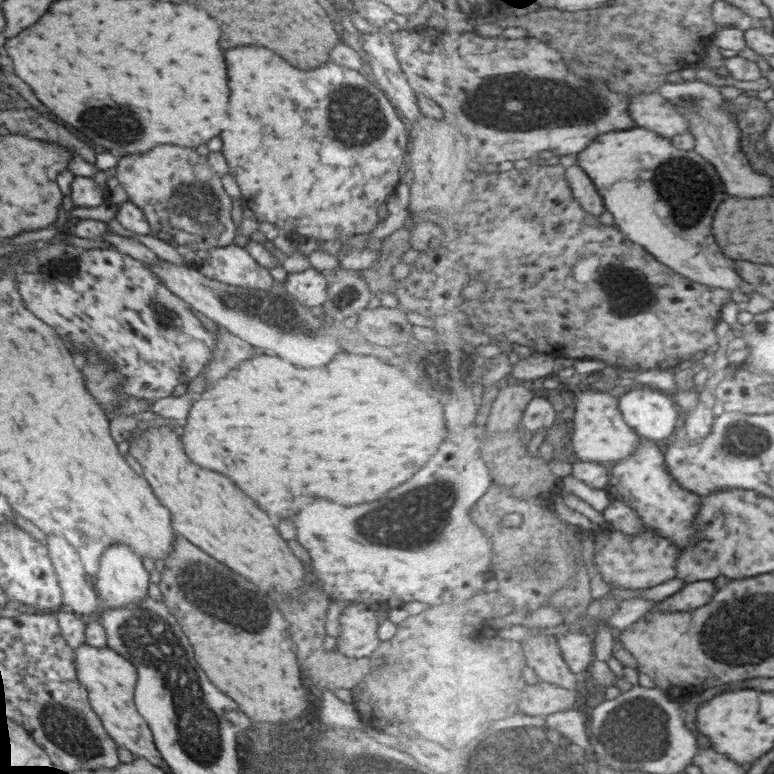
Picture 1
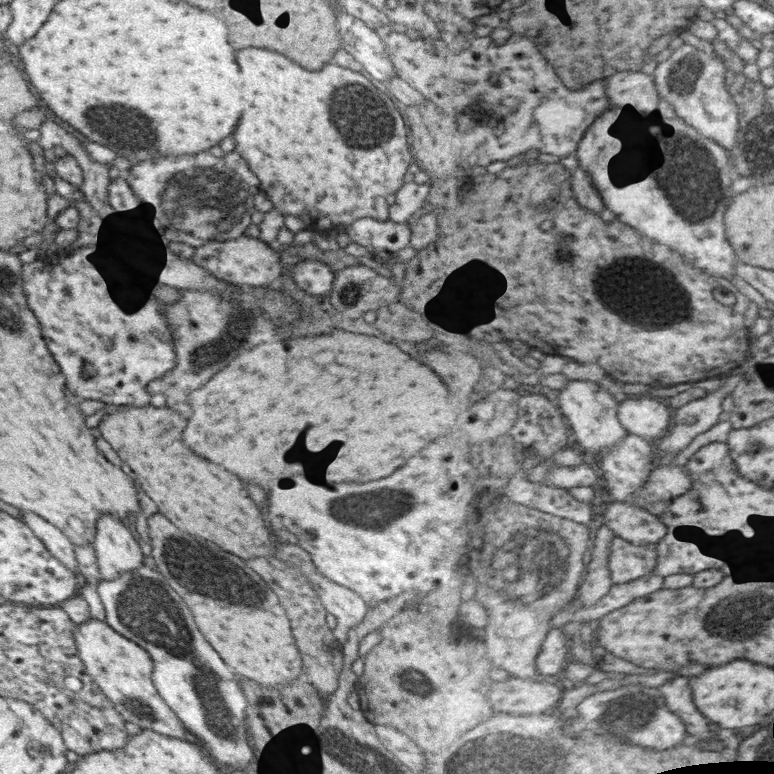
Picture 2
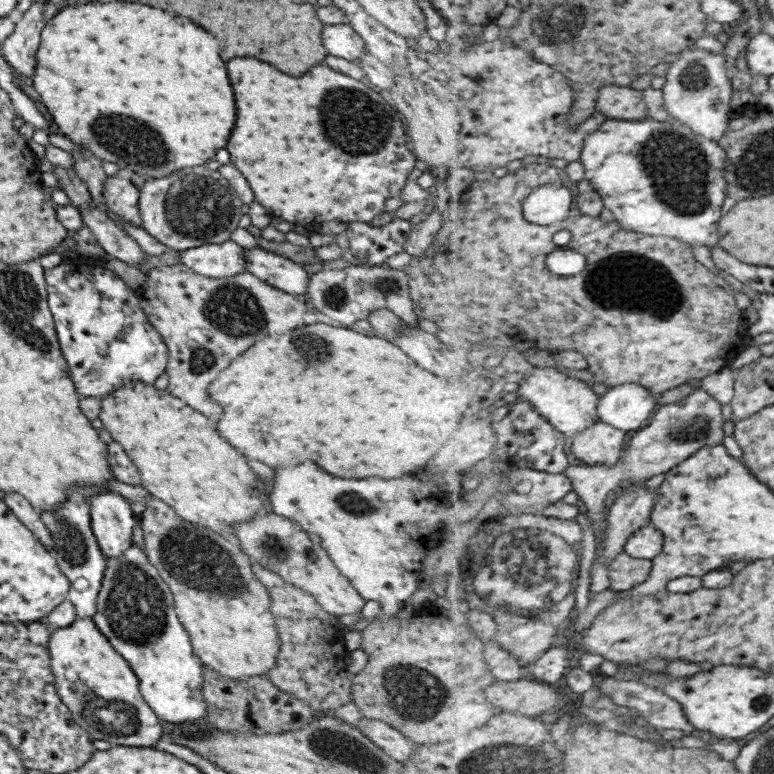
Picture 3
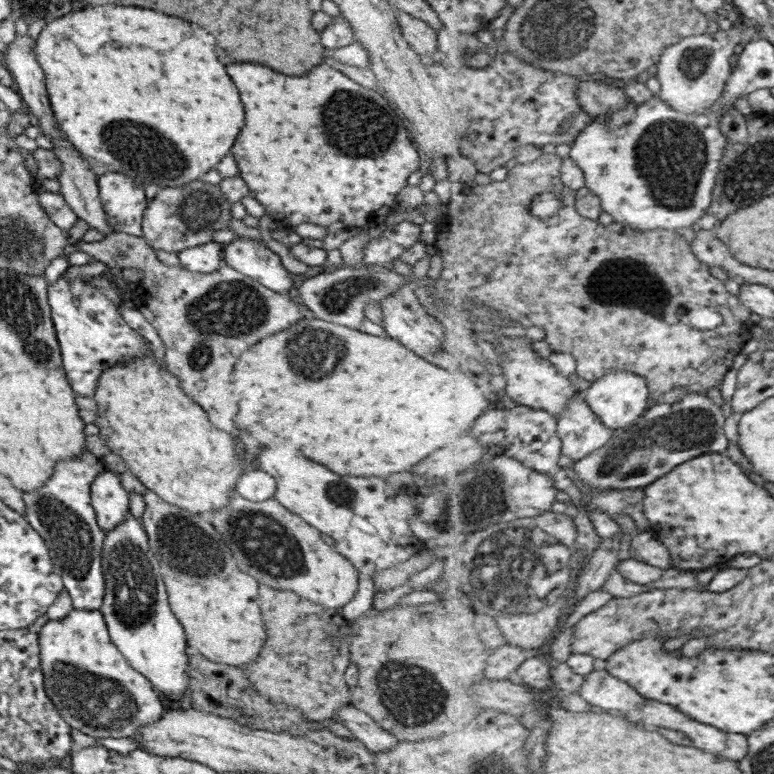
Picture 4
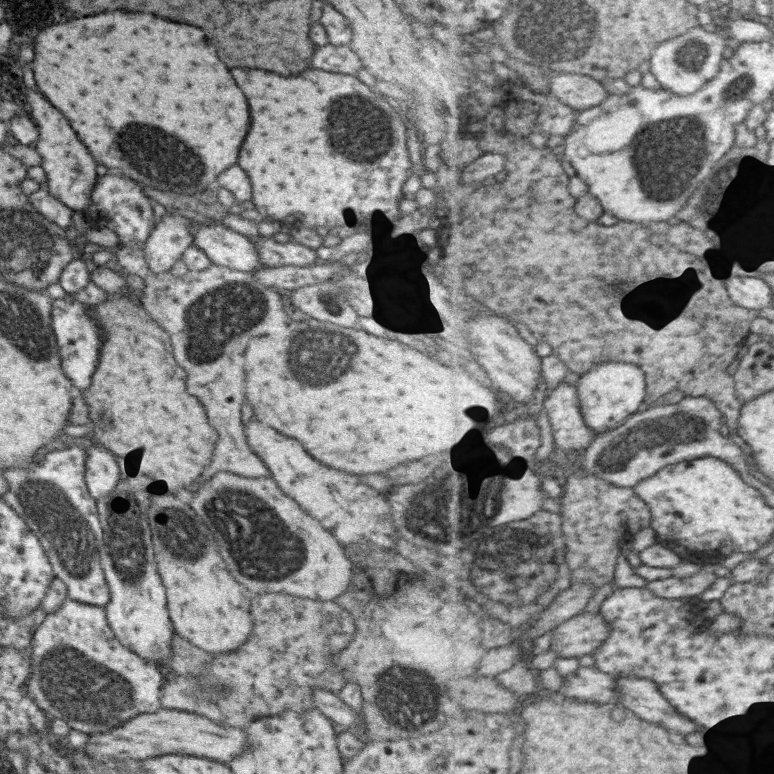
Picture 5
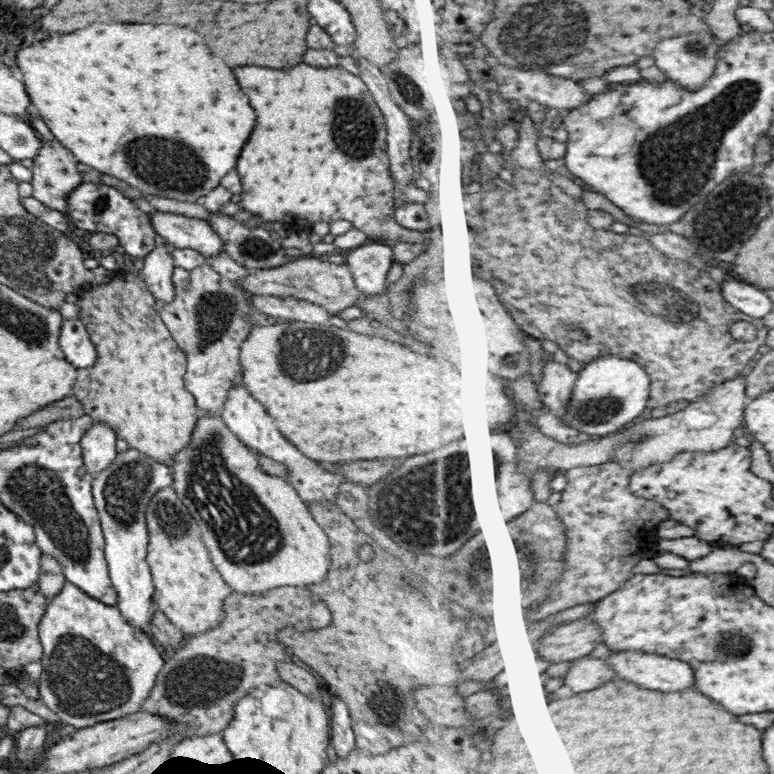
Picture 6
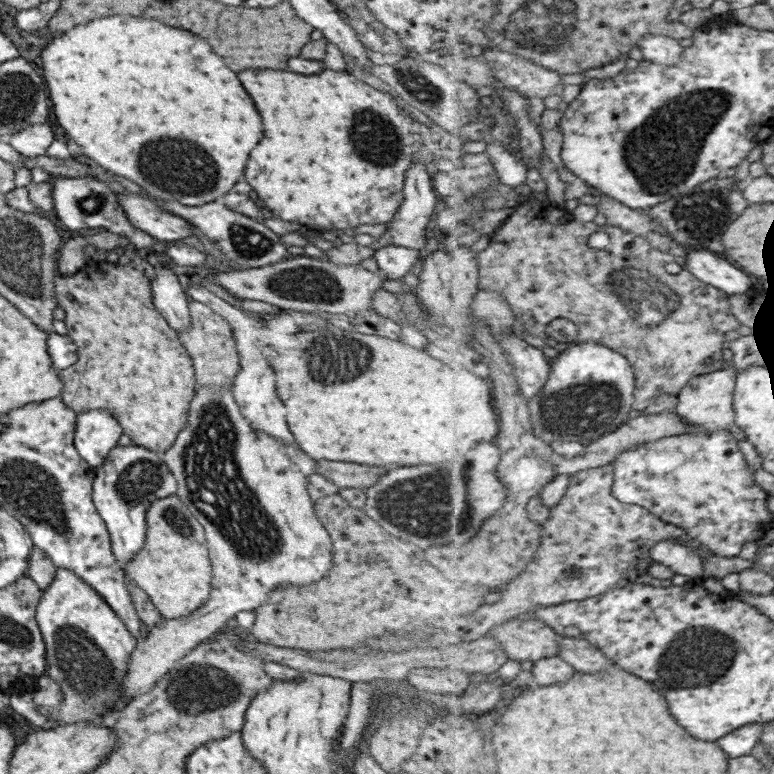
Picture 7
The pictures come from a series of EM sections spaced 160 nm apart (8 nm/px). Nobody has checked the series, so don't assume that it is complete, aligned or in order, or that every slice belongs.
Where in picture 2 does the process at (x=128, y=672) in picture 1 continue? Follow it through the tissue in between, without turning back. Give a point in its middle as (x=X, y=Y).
(x=119, y=668)

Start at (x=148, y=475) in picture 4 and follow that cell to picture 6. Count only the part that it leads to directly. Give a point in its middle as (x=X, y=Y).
(x=136, y=382)

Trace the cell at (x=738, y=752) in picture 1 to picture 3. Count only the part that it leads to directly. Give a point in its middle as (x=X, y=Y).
(x=731, y=701)

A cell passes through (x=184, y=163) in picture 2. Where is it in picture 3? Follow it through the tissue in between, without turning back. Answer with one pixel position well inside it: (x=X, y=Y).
(x=151, y=199)

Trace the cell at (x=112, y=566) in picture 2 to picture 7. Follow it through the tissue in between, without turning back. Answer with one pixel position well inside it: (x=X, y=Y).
(x=97, y=432)

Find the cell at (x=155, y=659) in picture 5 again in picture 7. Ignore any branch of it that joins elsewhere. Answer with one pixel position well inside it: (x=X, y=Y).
(x=130, y=479)

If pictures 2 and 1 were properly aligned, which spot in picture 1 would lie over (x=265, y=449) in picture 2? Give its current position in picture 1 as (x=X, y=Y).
(x=279, y=459)

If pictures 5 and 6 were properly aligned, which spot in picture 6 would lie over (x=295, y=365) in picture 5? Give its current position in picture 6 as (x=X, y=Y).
(x=278, y=362)

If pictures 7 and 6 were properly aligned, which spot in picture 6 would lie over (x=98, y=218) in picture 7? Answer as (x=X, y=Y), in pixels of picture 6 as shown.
(x=100, y=222)

